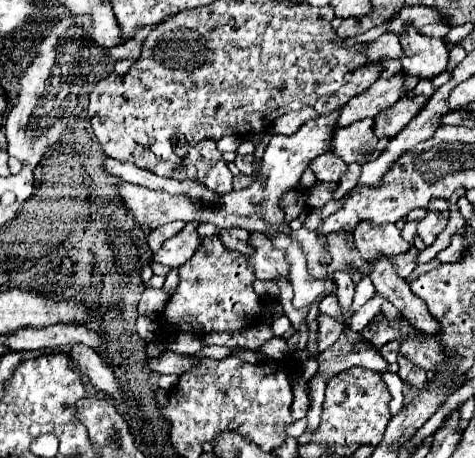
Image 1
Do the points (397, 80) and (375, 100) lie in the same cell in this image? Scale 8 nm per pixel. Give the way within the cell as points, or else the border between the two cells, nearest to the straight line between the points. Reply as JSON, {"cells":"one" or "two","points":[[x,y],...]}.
{"cells":"one","points":[[374,96]]}

